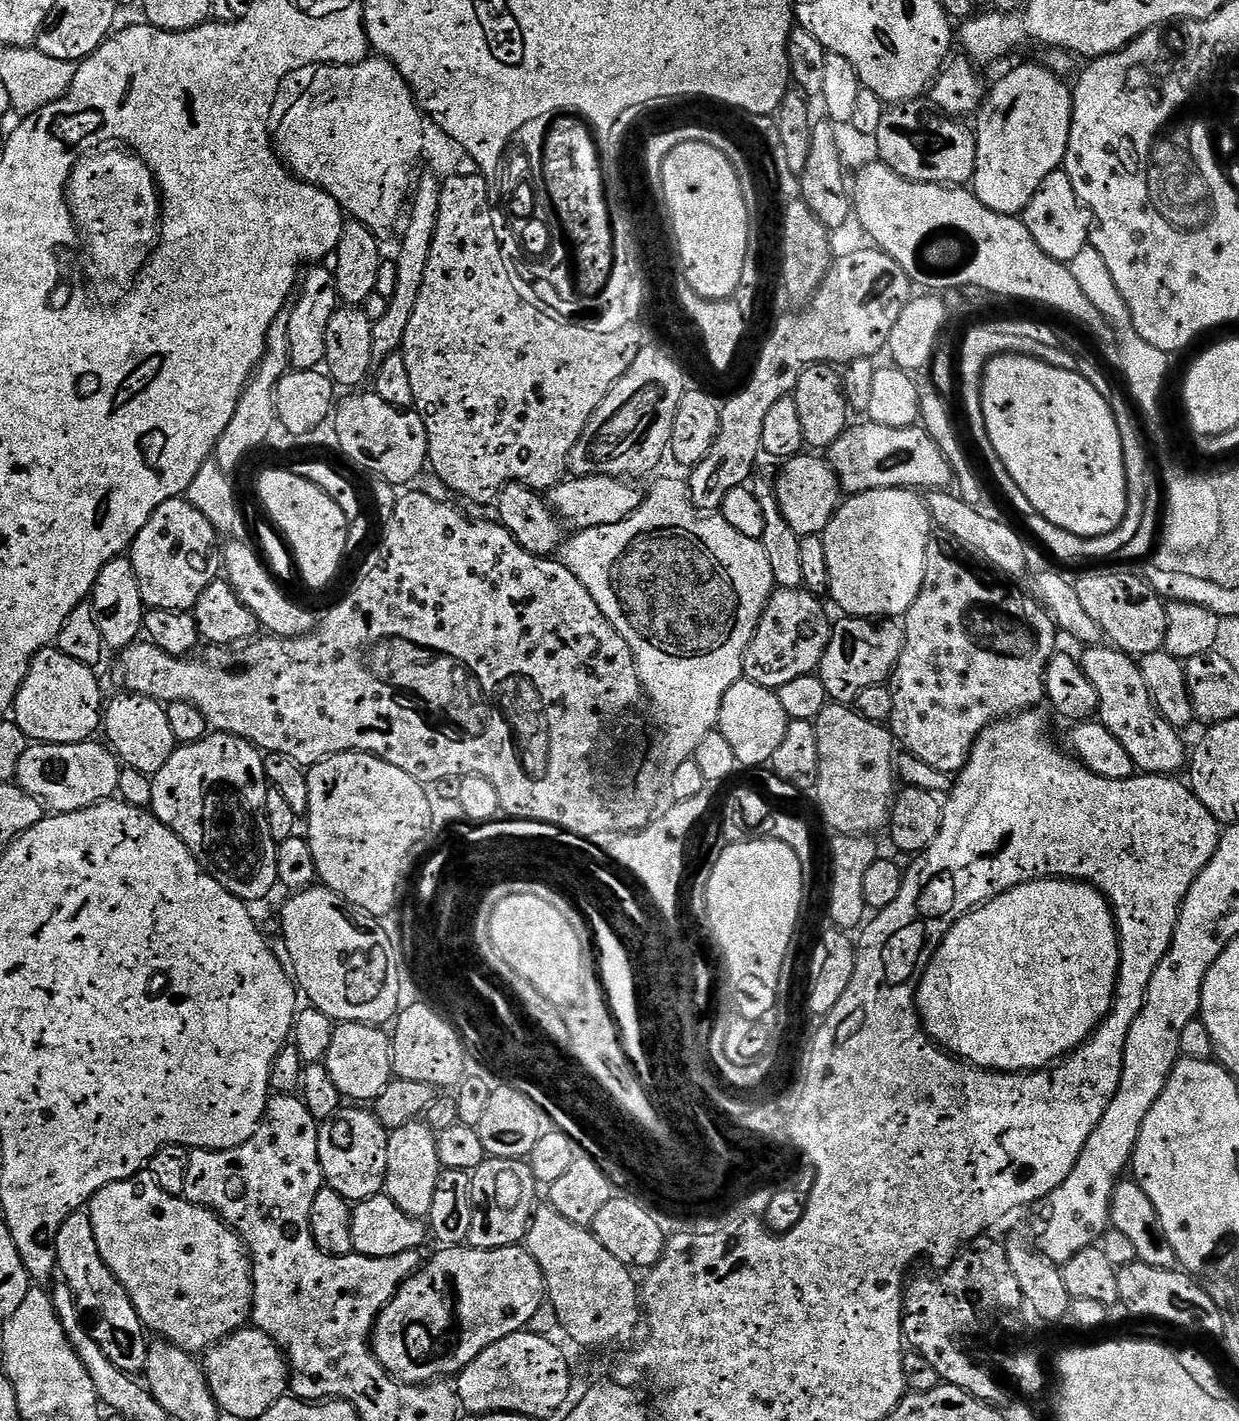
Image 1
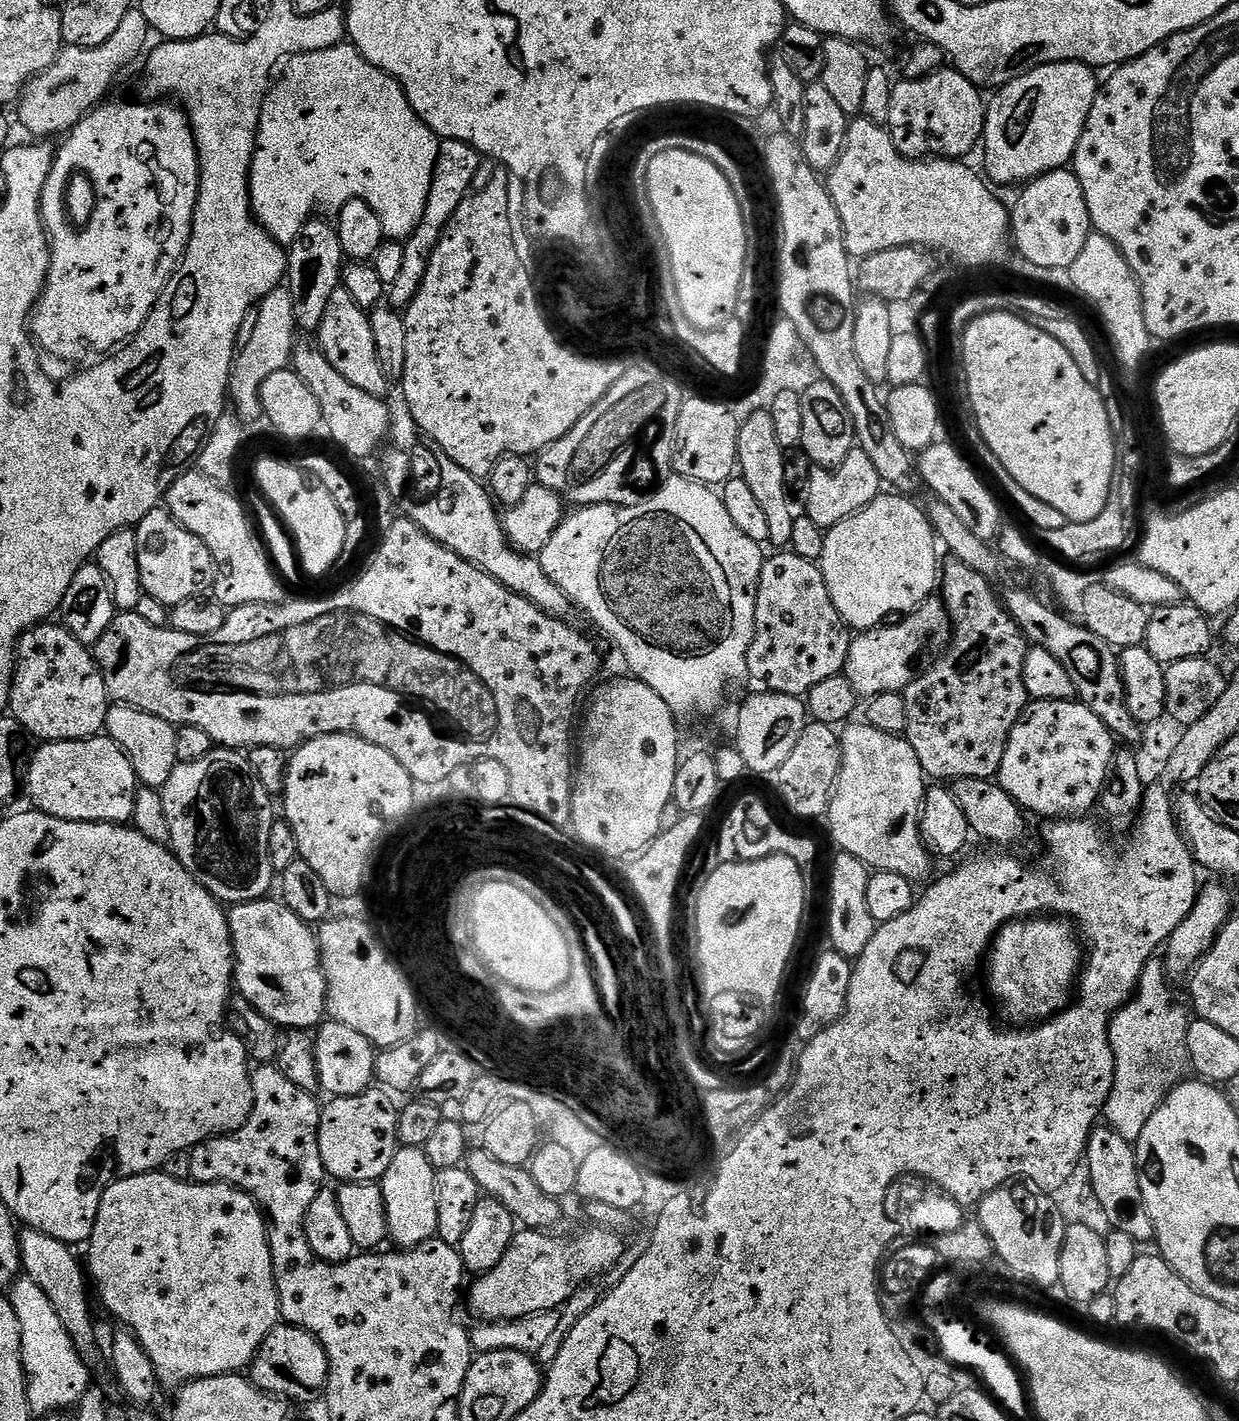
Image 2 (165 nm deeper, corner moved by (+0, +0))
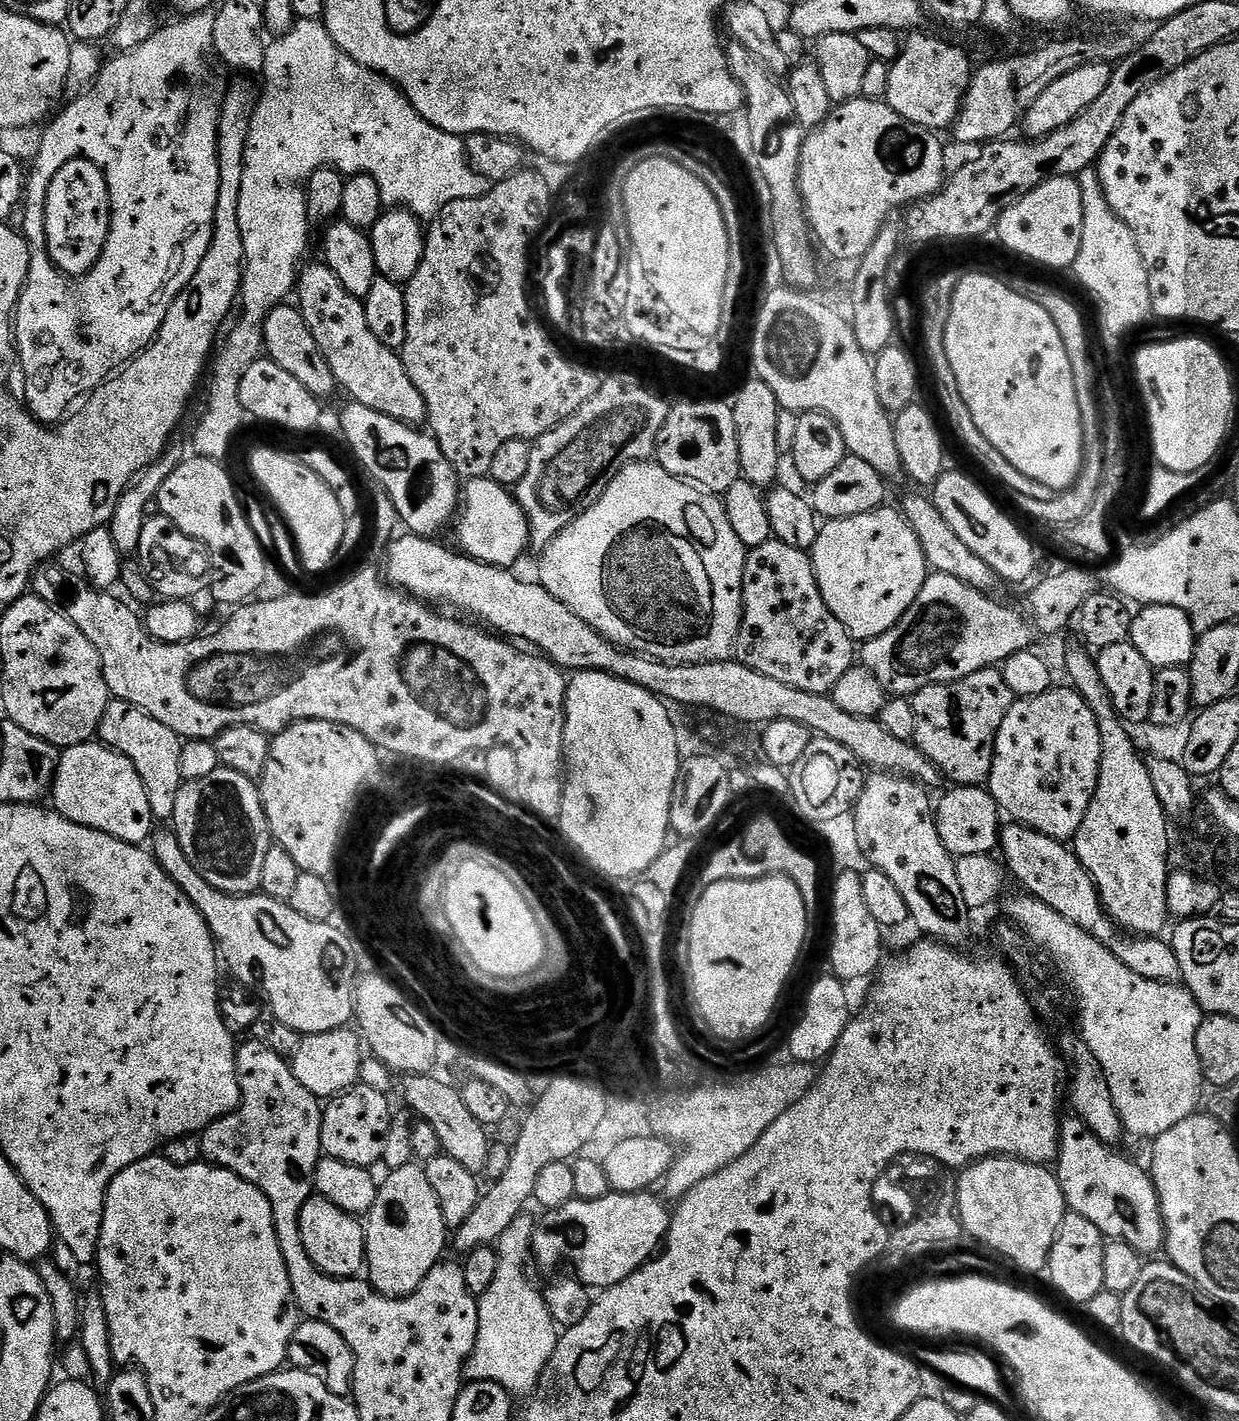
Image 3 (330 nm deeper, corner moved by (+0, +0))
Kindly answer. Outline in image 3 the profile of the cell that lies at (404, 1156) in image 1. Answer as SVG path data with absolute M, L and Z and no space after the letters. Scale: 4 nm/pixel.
M413 1162L402 1166L401 1168L393 1168L387 1173L385 1180L379 1181L376 1197L374 1198L374 1206L366 1214L366 1223L364 1224L364 1255L366 1257L366 1279L373 1288L377 1288L383 1296L398 1297L408 1296L414 1290L418 1290L418 1286L422 1286L422 1282L426 1278L426 1274L430 1274L430 1270L434 1270L436 1264L441 1263L444 1247L450 1244L450 1229L446 1226L446 1222L442 1218L442 1206L438 1206L438 1194L434 1194L430 1182L426 1178L423 1167L419 1163Z

